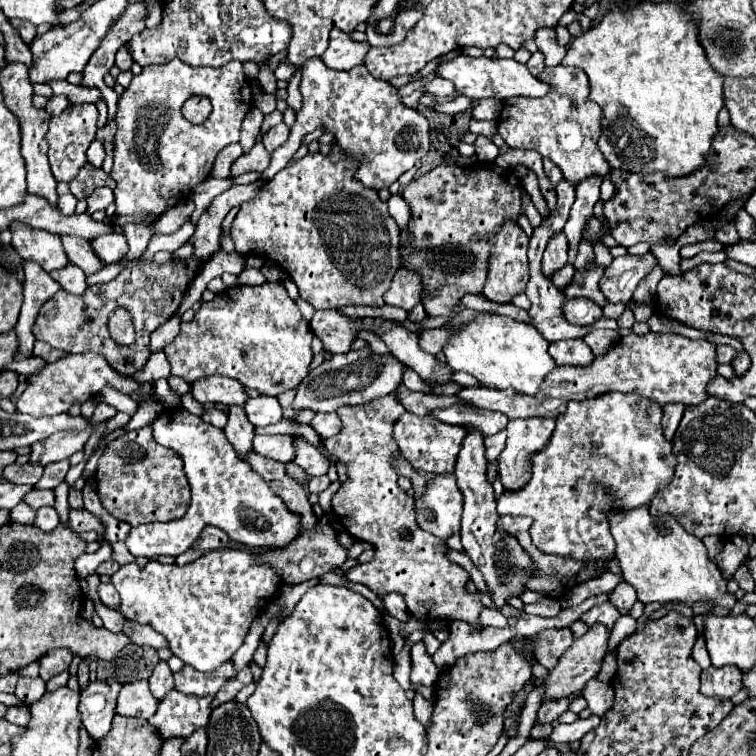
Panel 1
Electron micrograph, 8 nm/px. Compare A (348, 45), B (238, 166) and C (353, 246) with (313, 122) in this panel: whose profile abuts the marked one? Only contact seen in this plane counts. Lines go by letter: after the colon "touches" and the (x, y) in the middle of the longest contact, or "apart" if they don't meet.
A: touches (337, 69)
B: touches (268, 164)
C: touches (356, 168)

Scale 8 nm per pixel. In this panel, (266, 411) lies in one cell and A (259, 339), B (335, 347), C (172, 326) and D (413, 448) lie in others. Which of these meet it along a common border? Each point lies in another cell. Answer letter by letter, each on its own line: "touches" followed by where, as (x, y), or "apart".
A: touches (269, 396)
B: apart
C: apart
D: apart

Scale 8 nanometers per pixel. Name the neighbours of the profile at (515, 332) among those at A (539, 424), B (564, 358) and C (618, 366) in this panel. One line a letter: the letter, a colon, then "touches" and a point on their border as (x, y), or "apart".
A: apart
B: touches (549, 354)
C: touches (525, 393)

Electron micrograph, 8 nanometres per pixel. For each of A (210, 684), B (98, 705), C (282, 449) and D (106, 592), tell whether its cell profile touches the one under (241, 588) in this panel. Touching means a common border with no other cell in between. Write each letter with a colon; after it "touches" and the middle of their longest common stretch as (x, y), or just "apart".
A: touches (206, 672)
B: apart
C: apart
D: touches (117, 595)

